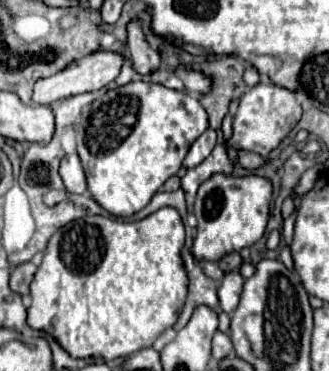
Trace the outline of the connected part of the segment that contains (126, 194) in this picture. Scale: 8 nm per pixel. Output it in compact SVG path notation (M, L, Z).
M147 81L127 83L123 87L107 91L103 97L83 109L81 119L75 125L77 153L87 175L89 193L107 213L117 217L131 217L151 201L151 197L163 187L169 177L177 175L189 147L207 129L207 111L195 95L189 95L185 91L173 91L161 83Z

